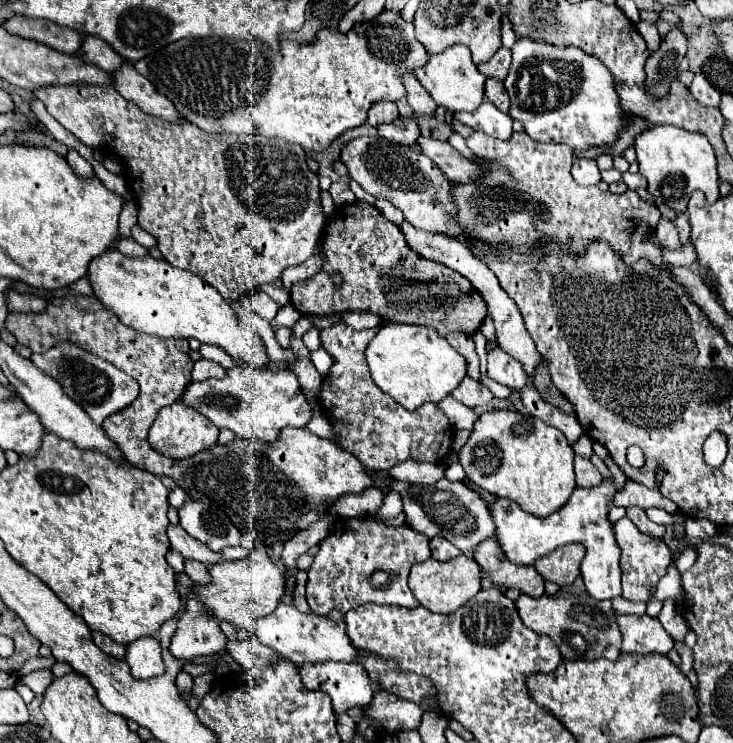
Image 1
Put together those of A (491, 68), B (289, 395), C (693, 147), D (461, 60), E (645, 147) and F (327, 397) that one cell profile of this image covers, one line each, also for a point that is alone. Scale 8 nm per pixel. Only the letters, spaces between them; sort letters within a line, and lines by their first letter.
A
B
C E
D
F

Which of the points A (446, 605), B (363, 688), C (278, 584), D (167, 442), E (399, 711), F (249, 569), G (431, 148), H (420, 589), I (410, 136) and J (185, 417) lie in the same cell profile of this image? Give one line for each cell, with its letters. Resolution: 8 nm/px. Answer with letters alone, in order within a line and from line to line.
A H
B
C F
D J
E
G
I

